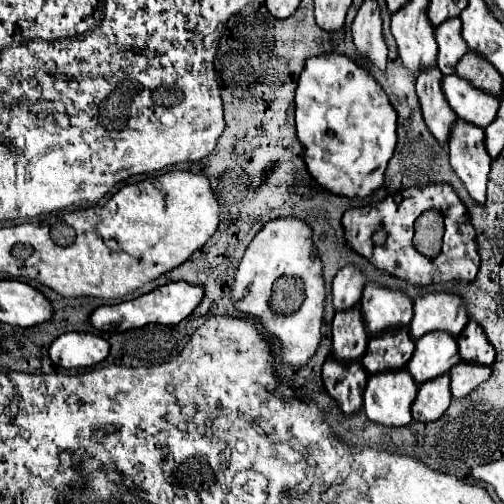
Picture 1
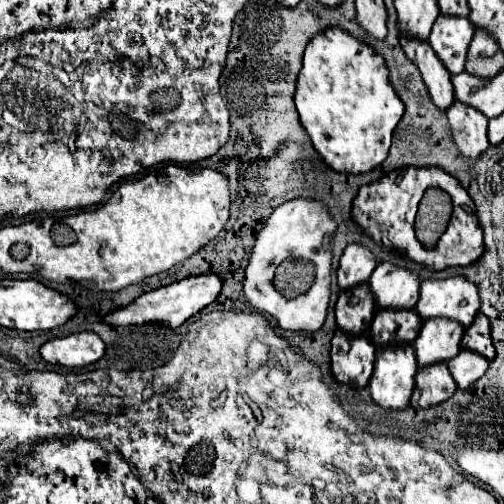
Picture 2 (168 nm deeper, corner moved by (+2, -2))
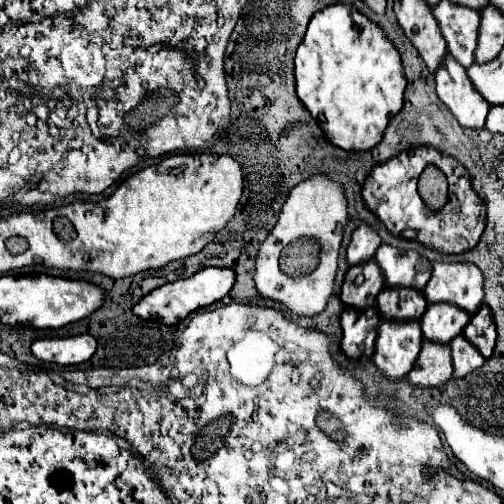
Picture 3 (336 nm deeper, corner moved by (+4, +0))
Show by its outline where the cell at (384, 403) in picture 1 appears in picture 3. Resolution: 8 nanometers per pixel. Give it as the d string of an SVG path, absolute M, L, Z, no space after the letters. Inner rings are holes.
M387 322L379 324L375 340L373 362L377 370L391 382L403 380L413 368L421 350L421 324L409 322Z

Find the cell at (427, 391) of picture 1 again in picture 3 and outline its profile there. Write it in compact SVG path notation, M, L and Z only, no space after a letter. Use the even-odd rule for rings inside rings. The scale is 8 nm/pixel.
M423 344L417 364L409 372L407 380L413 386L423 388L435 388L445 384L451 378L453 366L451 366L451 352L449 346L443 344Z

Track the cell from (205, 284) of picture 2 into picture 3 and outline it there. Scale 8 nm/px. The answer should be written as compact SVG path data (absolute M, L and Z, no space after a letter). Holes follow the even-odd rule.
M203 268L189 278L169 282L169 284L155 288L147 296L143 296L139 300L139 304L133 306L133 314L139 318L145 318L145 320L147 318L163 318L167 324L177 324L179 320L187 318L187 314L191 314L193 310L205 308L205 306L221 300L223 296L227 296L233 286L233 280L235 280L235 276L229 268Z

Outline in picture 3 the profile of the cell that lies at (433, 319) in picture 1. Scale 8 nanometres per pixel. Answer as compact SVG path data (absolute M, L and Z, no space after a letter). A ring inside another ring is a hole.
M437 262L423 294L429 304L453 304L473 316L483 304L483 274L473 264Z

